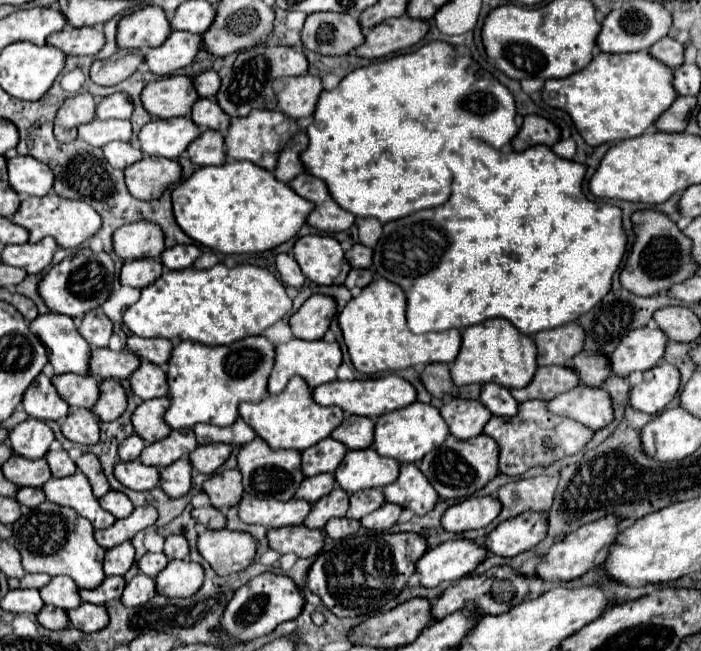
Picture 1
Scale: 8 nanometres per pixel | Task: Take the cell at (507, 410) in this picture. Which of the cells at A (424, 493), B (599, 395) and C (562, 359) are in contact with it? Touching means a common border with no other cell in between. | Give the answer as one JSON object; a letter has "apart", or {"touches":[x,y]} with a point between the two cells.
{"A":"apart","B":"apart","C":"apart"}

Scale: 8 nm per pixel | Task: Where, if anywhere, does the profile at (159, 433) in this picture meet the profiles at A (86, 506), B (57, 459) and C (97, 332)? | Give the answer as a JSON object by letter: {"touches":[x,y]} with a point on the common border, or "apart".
{"A":"apart","B":"apart","C":"apart"}

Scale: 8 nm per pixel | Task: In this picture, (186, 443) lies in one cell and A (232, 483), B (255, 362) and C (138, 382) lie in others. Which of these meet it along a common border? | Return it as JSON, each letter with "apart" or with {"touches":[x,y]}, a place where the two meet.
{"A":"apart","B":{"touches":[182,428]},"C":"apart"}

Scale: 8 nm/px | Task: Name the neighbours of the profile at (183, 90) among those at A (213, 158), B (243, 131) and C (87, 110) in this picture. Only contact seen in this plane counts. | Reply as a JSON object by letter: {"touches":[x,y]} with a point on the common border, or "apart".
{"A":"apart","B":"apart","C":"apart"}

